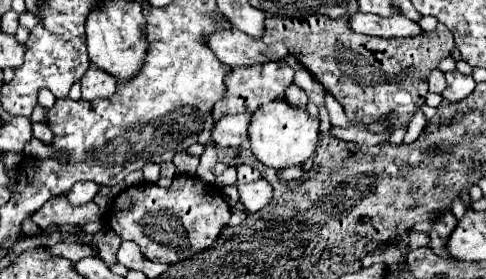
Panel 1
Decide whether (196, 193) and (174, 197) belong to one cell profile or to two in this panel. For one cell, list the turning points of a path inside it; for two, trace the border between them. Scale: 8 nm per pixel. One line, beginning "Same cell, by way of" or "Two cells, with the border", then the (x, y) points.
Same cell, by way of (184, 194)

